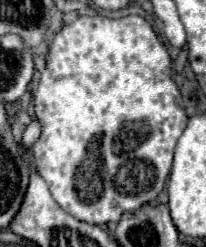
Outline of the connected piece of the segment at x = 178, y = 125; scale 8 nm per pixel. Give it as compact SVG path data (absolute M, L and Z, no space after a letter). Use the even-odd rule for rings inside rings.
M80 16L72 24L64 24L62 30L54 36L54 40L48 48L48 54L46 54L46 68L44 68L44 72L40 76L40 82L38 82L38 88L34 92L34 112L36 112L36 120L42 124L42 134L36 140L36 144L32 146L32 152L34 152L36 172L46 180L54 200L60 204L60 208L64 212L68 212L76 220L82 220L82 222L88 222L88 224L118 222L122 212L138 210L144 202L152 202L160 194L160 190L166 182L166 176L170 174L174 146L176 146L180 134L184 132L184 124L188 122L178 86L174 84L170 72L172 72L170 54L164 48L164 44L158 40L152 26L142 16L124 16L124 18Z

